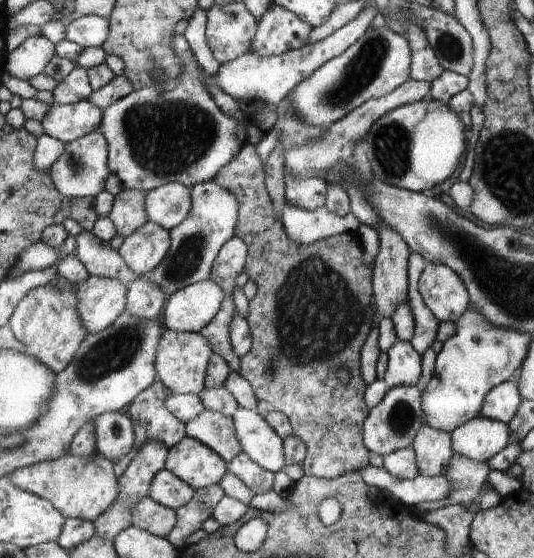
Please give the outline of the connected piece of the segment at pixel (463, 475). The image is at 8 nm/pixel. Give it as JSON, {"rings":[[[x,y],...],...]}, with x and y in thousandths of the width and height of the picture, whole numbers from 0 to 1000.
{"rings":[[[848,814],[841,842],[833,842],[833,849],[828,849],[845,864],[841,900],[878,910],[882,907],[878,900],[890,892],[893,878],[908,864],[914,844],[910,830],[890,828]]]}

